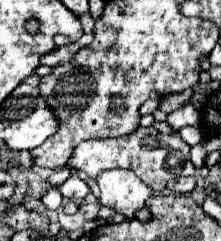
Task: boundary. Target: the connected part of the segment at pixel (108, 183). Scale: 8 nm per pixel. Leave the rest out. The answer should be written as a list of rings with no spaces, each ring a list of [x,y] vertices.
[[[105,169],[95,181],[101,189],[101,205],[111,207],[125,217],[133,217],[133,213],[143,209],[145,201],[153,195],[153,191],[145,187],[131,169]]]

